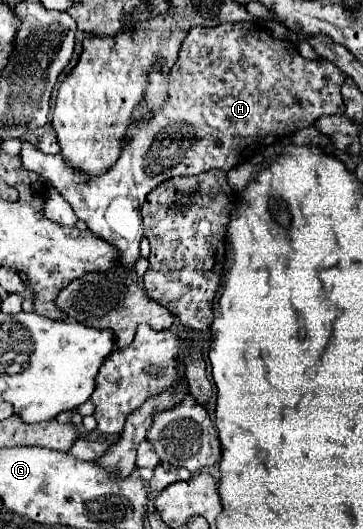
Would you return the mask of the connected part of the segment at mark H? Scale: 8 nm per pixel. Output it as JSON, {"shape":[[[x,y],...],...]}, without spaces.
{"shape":[[[257,22],[219,24],[213,27],[193,26],[189,28],[179,48],[179,56],[171,68],[171,76],[163,74],[159,64],[153,64],[153,68],[149,70],[149,84],[141,108],[133,114],[135,120],[143,122],[143,126],[129,128],[129,144],[125,144],[121,156],[117,158],[117,164],[113,164],[113,168],[109,168],[105,176],[81,176],[81,172],[73,172],[73,168],[65,164],[61,152],[49,156],[39,152],[29,142],[23,142],[21,158],[27,170],[43,176],[73,206],[77,218],[85,220],[87,228],[95,236],[119,248],[121,264],[131,268],[139,258],[139,242],[143,238],[141,204],[155,186],[181,174],[193,176],[213,168],[227,172],[233,166],[247,162],[251,156],[263,152],[267,146],[281,142],[281,138],[289,138],[297,130],[311,126],[317,118],[325,114],[343,114],[343,82],[345,74],[341,74],[335,64],[325,58],[305,60],[291,40],[273,38],[271,32]]]}

